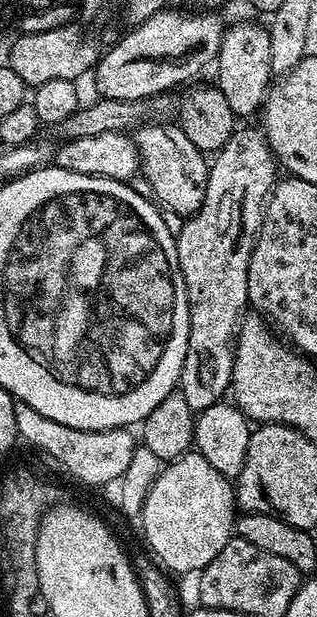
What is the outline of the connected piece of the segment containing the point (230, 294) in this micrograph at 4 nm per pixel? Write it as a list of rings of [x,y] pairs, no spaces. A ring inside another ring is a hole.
[[[245,127],[234,130],[233,136],[220,151],[212,156],[209,163],[207,189],[199,209],[182,222],[181,231],[176,235],[179,269],[187,289],[189,302],[189,336],[187,357],[183,357],[183,369],[179,392],[187,405],[196,413],[226,398],[233,381],[233,352],[239,328],[243,322],[241,314],[249,307],[247,293],[247,269],[251,265],[251,253],[261,233],[261,221],[265,205],[274,183],[279,178],[279,164],[273,158],[273,150],[265,140],[264,130]]]

